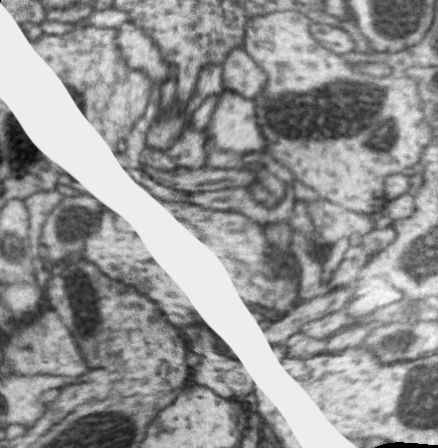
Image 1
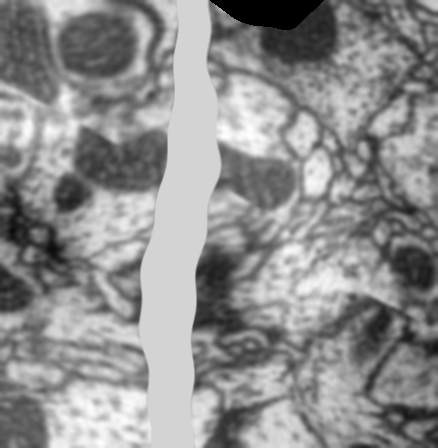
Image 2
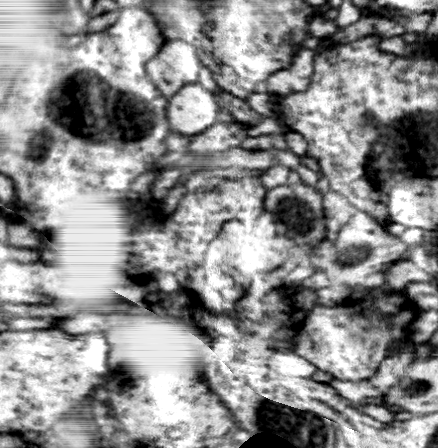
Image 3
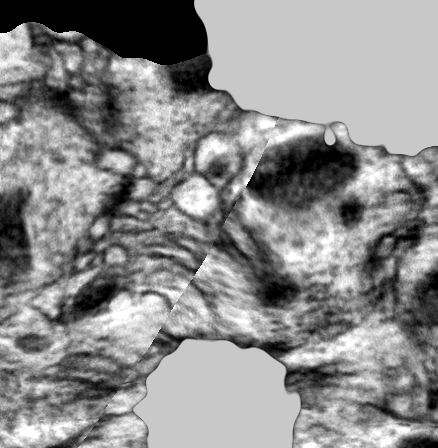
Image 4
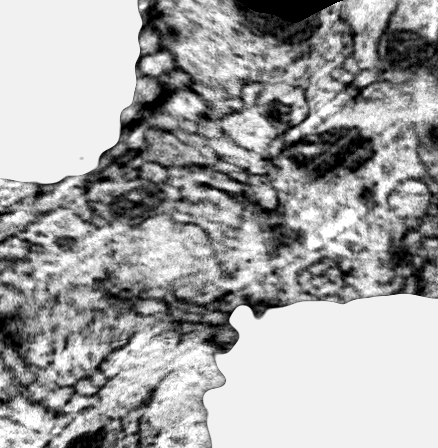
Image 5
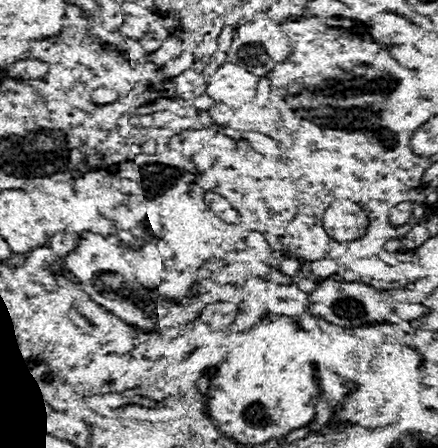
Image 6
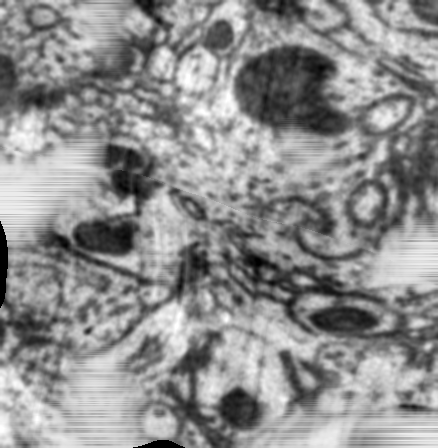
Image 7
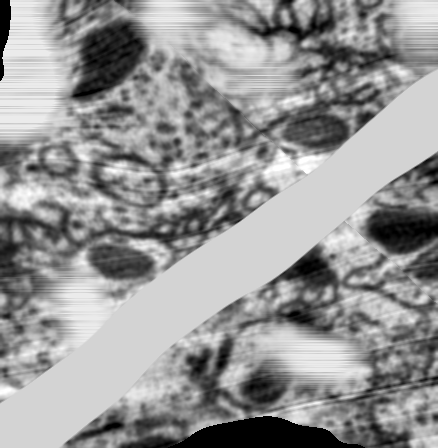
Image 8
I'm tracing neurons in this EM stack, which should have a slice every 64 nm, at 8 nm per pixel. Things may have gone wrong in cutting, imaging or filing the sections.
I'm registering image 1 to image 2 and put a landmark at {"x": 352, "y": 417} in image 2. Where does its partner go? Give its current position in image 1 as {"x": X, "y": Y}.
{"x": 117, "y": 388}

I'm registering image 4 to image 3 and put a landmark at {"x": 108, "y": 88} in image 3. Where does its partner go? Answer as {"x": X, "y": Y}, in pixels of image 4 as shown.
{"x": 289, "y": 144}

